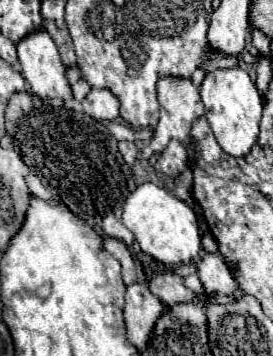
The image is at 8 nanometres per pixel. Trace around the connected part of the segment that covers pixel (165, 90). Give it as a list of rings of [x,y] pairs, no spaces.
[[[181,77],[161,79],[157,83],[159,97],[159,123],[155,127],[151,149],[161,153],[171,139],[187,143],[191,139],[191,125],[195,119],[205,115],[199,89]]]

